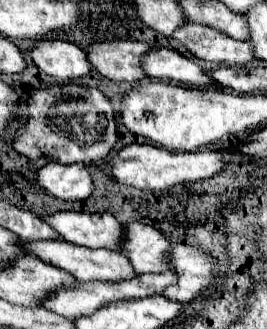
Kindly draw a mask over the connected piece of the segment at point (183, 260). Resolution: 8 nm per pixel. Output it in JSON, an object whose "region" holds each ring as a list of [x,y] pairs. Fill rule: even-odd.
{"region":[[[172,245],[168,263],[172,263],[172,271],[176,273],[178,281],[166,287],[162,297],[174,299],[178,303],[192,301],[204,287],[214,283],[214,279],[218,277],[216,261],[196,245]]]}

